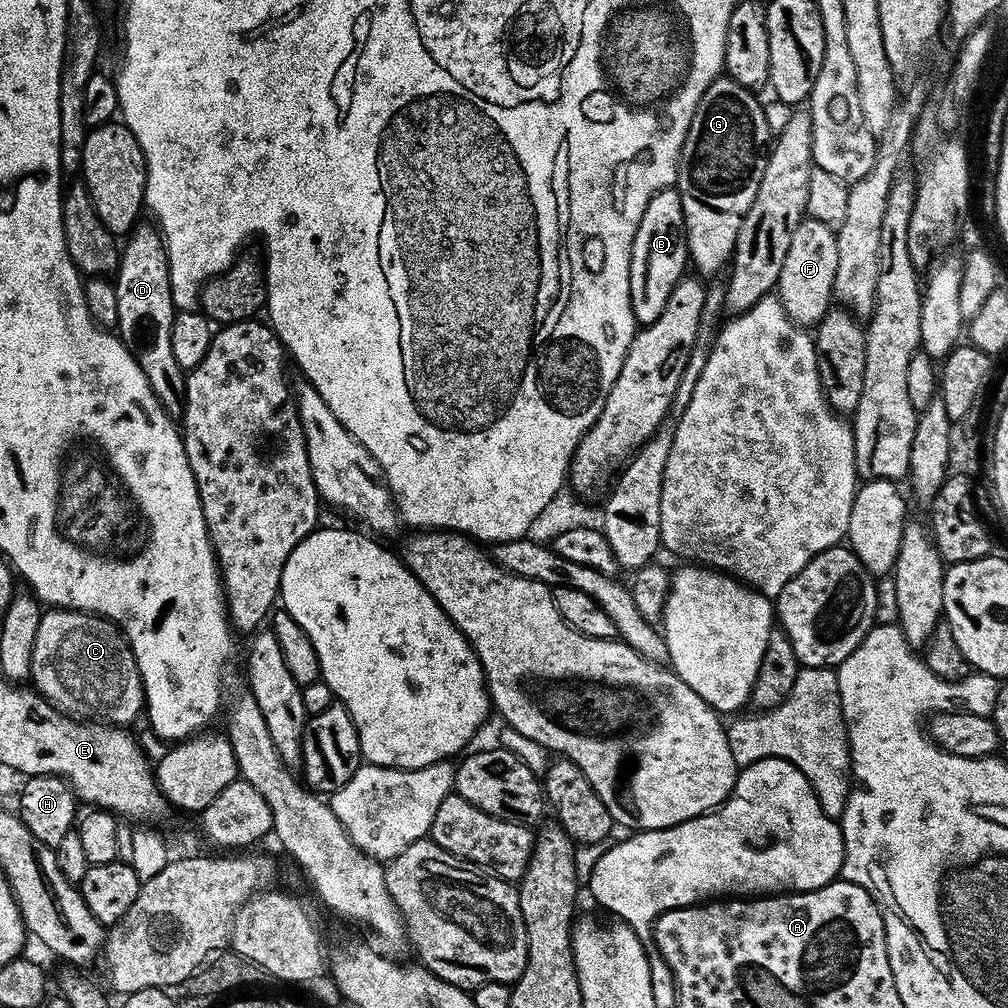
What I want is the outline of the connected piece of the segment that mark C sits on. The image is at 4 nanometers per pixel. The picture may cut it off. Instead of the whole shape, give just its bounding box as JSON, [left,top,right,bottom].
[30,607,145,726]

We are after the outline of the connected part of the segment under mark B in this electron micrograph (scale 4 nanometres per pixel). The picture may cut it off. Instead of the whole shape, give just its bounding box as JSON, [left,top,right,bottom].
[630,187,689,325]

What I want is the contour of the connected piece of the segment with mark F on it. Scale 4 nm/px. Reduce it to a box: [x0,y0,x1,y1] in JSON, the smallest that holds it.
[774,218,838,326]

